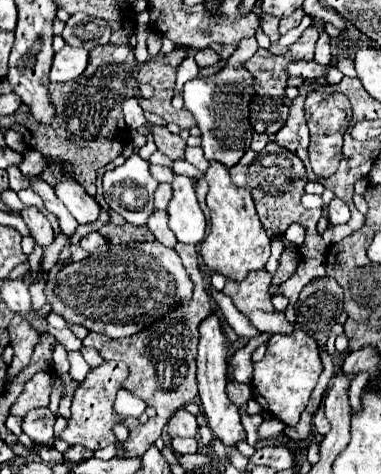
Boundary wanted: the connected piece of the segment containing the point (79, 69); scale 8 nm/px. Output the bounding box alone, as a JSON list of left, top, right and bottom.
[50,46,90,82]

